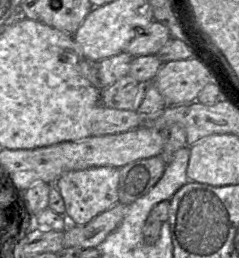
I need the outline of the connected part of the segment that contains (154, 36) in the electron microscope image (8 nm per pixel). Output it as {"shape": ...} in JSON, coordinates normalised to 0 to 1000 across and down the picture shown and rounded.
{"shape":[[[640,78],[607,112],[582,112],[577,132],[523,190],[556,221],[653,213],[653,205],[715,147],[707,112],[665,81]]]}

